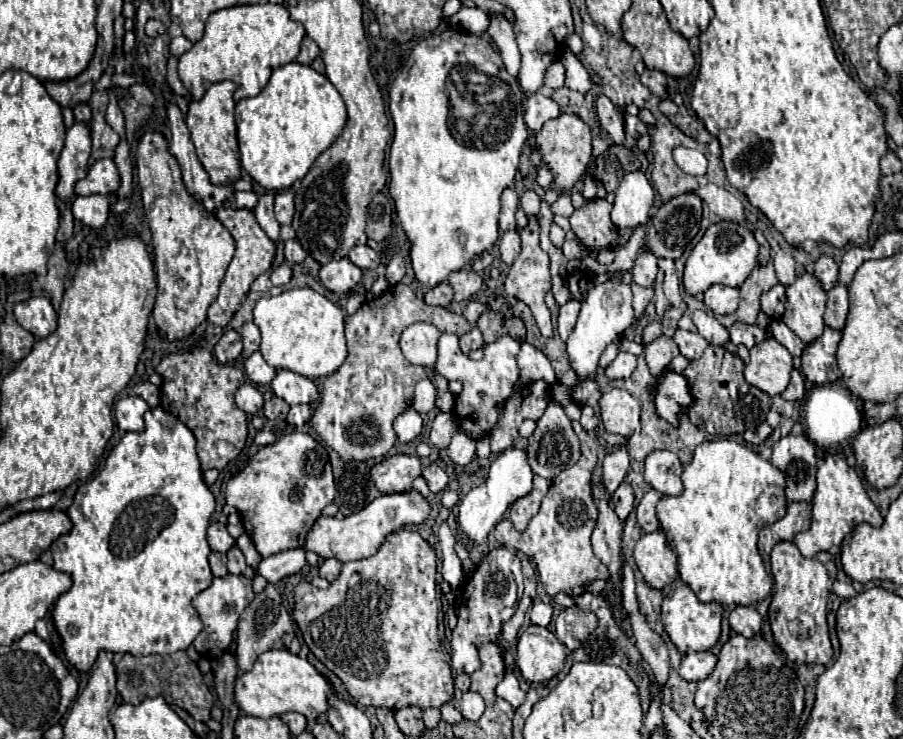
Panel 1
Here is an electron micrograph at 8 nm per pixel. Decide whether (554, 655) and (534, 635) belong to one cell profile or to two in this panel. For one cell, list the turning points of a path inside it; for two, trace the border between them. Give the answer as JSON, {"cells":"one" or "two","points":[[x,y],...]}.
{"cells":"one","points":[[544,645]]}

